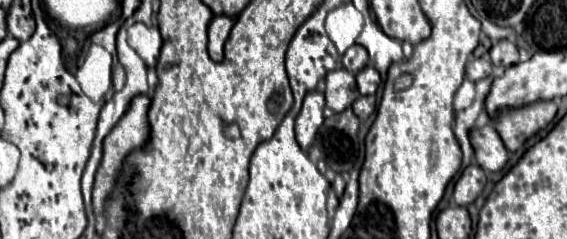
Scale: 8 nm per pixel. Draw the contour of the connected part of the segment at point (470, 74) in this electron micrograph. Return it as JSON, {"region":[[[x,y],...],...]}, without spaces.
{"region":[[[480,56],[480,58],[474,58],[466,64],[466,78],[476,82],[480,78],[486,78],[492,74],[492,64],[488,60],[488,56]]]}

